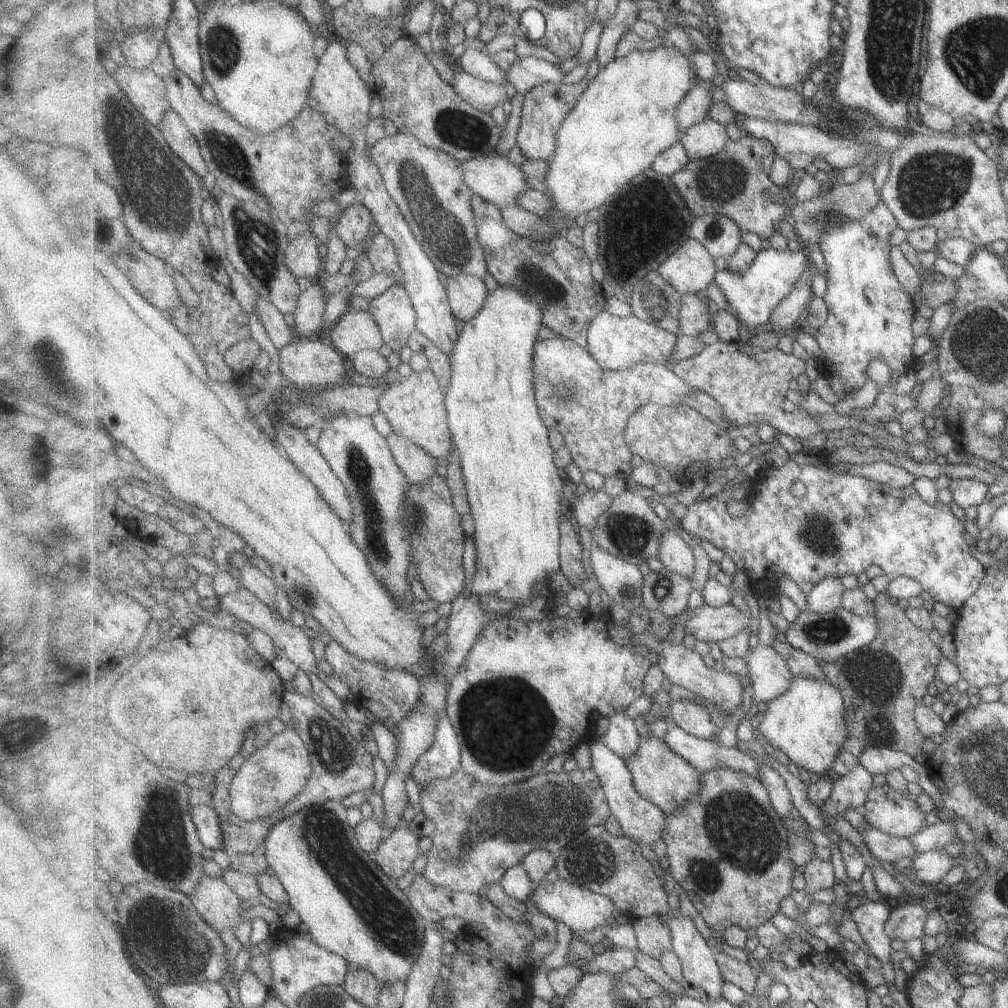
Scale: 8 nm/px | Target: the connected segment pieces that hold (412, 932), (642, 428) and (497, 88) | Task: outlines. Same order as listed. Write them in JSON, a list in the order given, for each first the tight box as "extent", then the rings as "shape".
[{"extent":[264,799,428,985],"shape":[[[331,799],[320,805],[311,805],[306,809],[300,810],[297,814],[284,818],[278,822],[267,835],[264,842],[266,848],[266,857],[268,866],[274,871],[274,874],[279,877],[289,895],[290,906],[299,914],[301,922],[308,926],[308,931],[312,934],[314,941],[322,946],[325,950],[333,951],[335,954],[346,958],[349,963],[350,970],[364,970],[373,974],[377,981],[383,985],[406,982],[408,981],[409,973],[412,973],[413,965],[420,957],[422,946],[424,945],[424,936],[428,922],[423,918],[422,914],[413,906],[409,895],[406,891],[401,890],[400,886],[392,879],[373,859],[373,856],[365,852],[361,848],[360,842],[356,835],[356,827],[352,828],[347,822],[347,807],[339,799]]]},{"extent":[625,404,735,486],"shape":[[[649,404],[641,407],[629,419],[625,434],[634,454],[661,465],[683,486],[695,478],[709,478],[709,474],[713,474],[717,468],[721,470],[721,464],[729,456],[729,451],[735,451],[727,429],[683,404]]]},{"extent":[451,62,509,113],"shape":[[[457,62],[451,68],[454,73],[453,88],[473,107],[491,113],[495,107],[509,101],[504,83],[495,84],[475,78],[472,74],[461,70]]]}]

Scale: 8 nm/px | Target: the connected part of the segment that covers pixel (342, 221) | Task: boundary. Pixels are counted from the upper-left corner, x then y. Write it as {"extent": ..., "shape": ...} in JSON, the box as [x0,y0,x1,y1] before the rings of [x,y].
{"extent":[335,200,373,249],"shape":[[[357,200],[344,210],[335,228],[346,246],[358,249],[366,240],[373,221],[372,211],[363,202]]]}

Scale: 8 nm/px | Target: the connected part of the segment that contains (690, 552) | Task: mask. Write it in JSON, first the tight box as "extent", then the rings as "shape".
{"extent":[657,530,696,578],"shape":[[[669,530],[662,534],[657,558],[671,572],[689,578],[696,567],[696,554],[690,538]]]}

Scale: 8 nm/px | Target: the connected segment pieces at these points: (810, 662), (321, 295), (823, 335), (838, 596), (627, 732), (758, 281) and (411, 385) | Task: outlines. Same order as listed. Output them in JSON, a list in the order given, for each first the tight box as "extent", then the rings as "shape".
[{"extent":[771,638,827,680],"shape":[[[775,638],[771,646],[785,658],[789,668],[795,675],[827,680],[826,672],[823,672],[821,663],[813,655],[807,654],[805,651],[778,638]]]},{"extent":[294,281,327,339],"shape":[[[313,281],[307,290],[301,293],[298,307],[294,312],[294,327],[298,337],[307,339],[318,337],[323,332],[322,322],[326,309],[327,296],[322,286]]]},{"extent":[815,200,915,394],"shape":[[[882,200],[869,214],[856,221],[849,218],[839,221],[834,219],[834,224],[824,231],[819,242],[827,266],[828,291],[823,300],[829,311],[825,324],[819,328],[815,337],[824,354],[824,358],[819,359],[818,366],[830,380],[837,379],[841,382],[845,394],[855,393],[861,386],[865,386],[865,382],[870,379],[867,374],[870,362],[882,360],[897,370],[913,358],[915,334],[911,330],[911,324],[915,316],[915,304],[897,278],[890,259],[892,248],[889,236],[897,227],[896,215]]]},{"extent":[806,577,845,613],"shape":[[[829,577],[818,582],[806,596],[806,612],[828,613],[840,609],[845,591],[839,577]]]},{"extent":[603,712,642,758],"shape":[[[616,712],[610,714],[608,722],[603,742],[621,758],[631,758],[638,752],[642,741],[634,720],[631,720],[625,712]]]},{"extent":[714,245,810,328],"shape":[[[765,245],[757,258],[744,273],[736,273],[728,268],[717,272],[714,282],[721,288],[735,316],[749,328],[770,322],[775,309],[792,293],[801,277],[807,272],[810,260],[804,247],[796,252],[779,250],[776,246]]]},{"extent":[378,370,454,463],"shape":[[[427,370],[415,371],[408,377],[399,378],[379,397],[378,403],[397,436],[412,440],[437,460],[446,463],[449,453],[454,449],[454,442],[448,425],[445,399],[446,393],[441,388],[437,375],[432,370]]]}]

